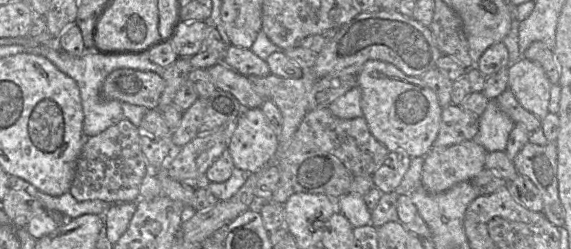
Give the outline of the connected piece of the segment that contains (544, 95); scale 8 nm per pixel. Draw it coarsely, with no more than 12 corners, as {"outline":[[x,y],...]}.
{"outline":[[536,62],[507,67],[508,88],[540,120],[552,83]]}

